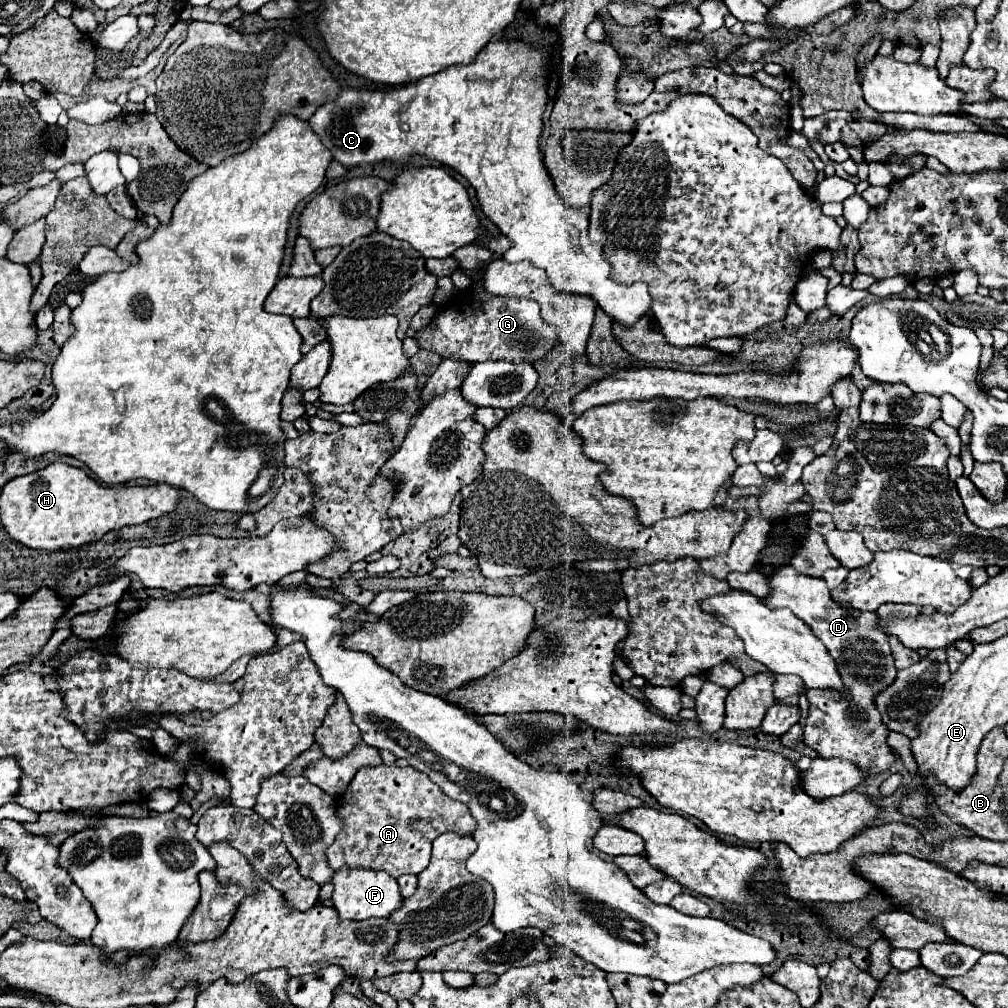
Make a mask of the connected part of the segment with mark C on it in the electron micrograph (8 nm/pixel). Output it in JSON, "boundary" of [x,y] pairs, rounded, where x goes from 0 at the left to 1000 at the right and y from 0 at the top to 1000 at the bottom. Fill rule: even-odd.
{"boundary":[[[488,41],[472,55],[468,63],[448,64],[401,88],[341,88],[331,100],[325,100],[313,108],[313,112],[308,116],[308,126],[319,136],[319,142],[325,146],[329,156],[345,168],[371,162],[401,162],[409,154],[419,154],[423,158],[444,164],[464,178],[464,182],[472,188],[478,209],[508,239],[508,245],[500,251],[502,259],[526,259],[528,263],[538,265],[548,287],[556,291],[585,293],[609,320],[625,326],[637,314],[647,314],[647,295],[643,293],[643,285],[639,285],[639,281],[615,283],[605,277],[605,263],[597,255],[597,245],[585,241],[583,237],[583,215],[573,213],[567,205],[558,201],[538,162],[534,140],[540,126],[538,114],[544,100],[540,88],[540,63],[540,51],[526,49],[514,41]]]}

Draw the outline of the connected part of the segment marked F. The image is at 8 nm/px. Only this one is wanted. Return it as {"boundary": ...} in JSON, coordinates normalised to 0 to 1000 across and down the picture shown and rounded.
{"boundary":[[[341,862],[333,864],[329,870],[331,878],[331,900],[337,912],[367,912],[367,910],[387,910],[393,902],[399,900],[399,886],[395,874],[381,864],[367,862]]]}

